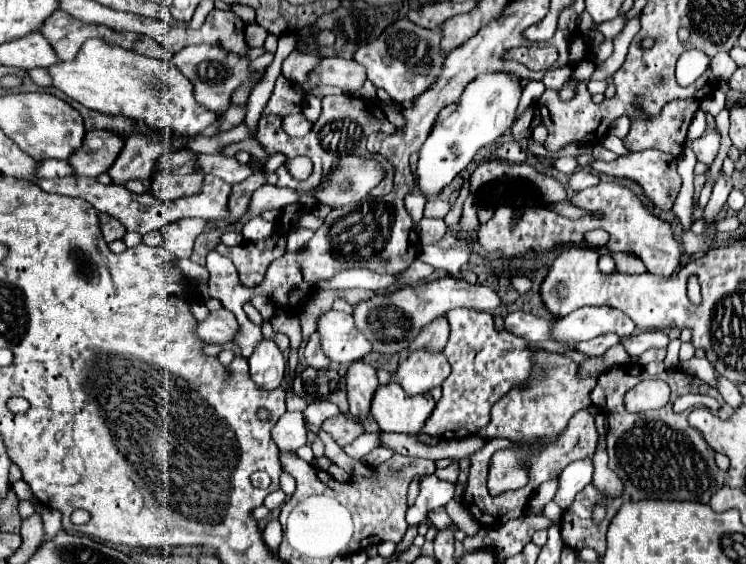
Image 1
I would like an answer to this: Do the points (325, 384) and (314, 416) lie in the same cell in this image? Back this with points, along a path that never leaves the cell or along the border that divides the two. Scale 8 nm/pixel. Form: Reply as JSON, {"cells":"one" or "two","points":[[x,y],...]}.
{"cells":"two","points":[[309,404],[314,403],[314,401],[321,400],[331,401],[332,403],[335,403],[335,406],[338,406],[340,413]]}

